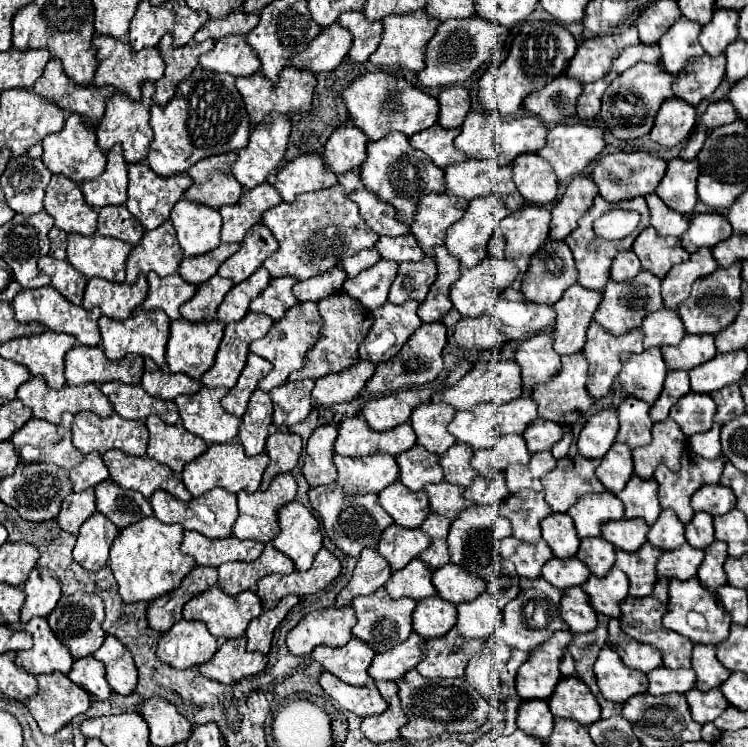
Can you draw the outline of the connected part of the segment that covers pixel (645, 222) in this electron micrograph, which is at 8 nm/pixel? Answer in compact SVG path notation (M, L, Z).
M638 196L638 198L632 198L632 200L624 200L624 202L622 202L622 208L640 212L640 216L642 216L642 222L640 222L640 226L636 228L636 234L638 234L638 232L642 232L644 228L648 228L648 226L650 226L650 212L648 212L648 204L646 204L646 200L644 200L642 196Z

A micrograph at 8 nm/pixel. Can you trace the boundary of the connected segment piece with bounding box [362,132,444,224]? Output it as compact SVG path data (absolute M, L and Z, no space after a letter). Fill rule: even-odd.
M390 132L388 136L384 136L384 140L368 142L366 152L368 156L362 164L362 182L384 202L392 204L398 210L402 222L412 224L416 202L424 194L444 192L444 170L432 164L432 160L424 156L424 152L414 150L410 146L410 140L402 132Z

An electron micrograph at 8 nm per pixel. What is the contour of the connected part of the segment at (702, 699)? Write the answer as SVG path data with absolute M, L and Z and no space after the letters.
M692 688L684 696L688 700L692 718L698 724L706 724L706 722L716 720L728 708L728 700L724 698L724 694L718 688L708 690L708 692L700 692L698 688Z

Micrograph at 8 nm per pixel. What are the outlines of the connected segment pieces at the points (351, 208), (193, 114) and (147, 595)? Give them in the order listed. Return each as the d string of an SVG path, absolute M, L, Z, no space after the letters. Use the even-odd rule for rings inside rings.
M340 184L298 196L292 204L282 202L264 212L262 222L272 230L280 244L280 248L264 262L270 276L296 276L298 280L328 272L330 268L338 266L340 260L364 248L374 248L376 240L380 238L360 218L358 206L348 200Z
M198 66L188 80L178 84L170 104L152 104L150 126L154 130L154 140L148 152L152 170L160 176L180 174L202 158L236 152L248 144L252 126L234 82L236 78L230 74L216 74Z
M156 516L144 518L124 528L110 548L110 568L118 580L120 596L126 604L150 602L174 592L182 578L196 566L194 558L180 552L184 528L180 524L164 524Z

